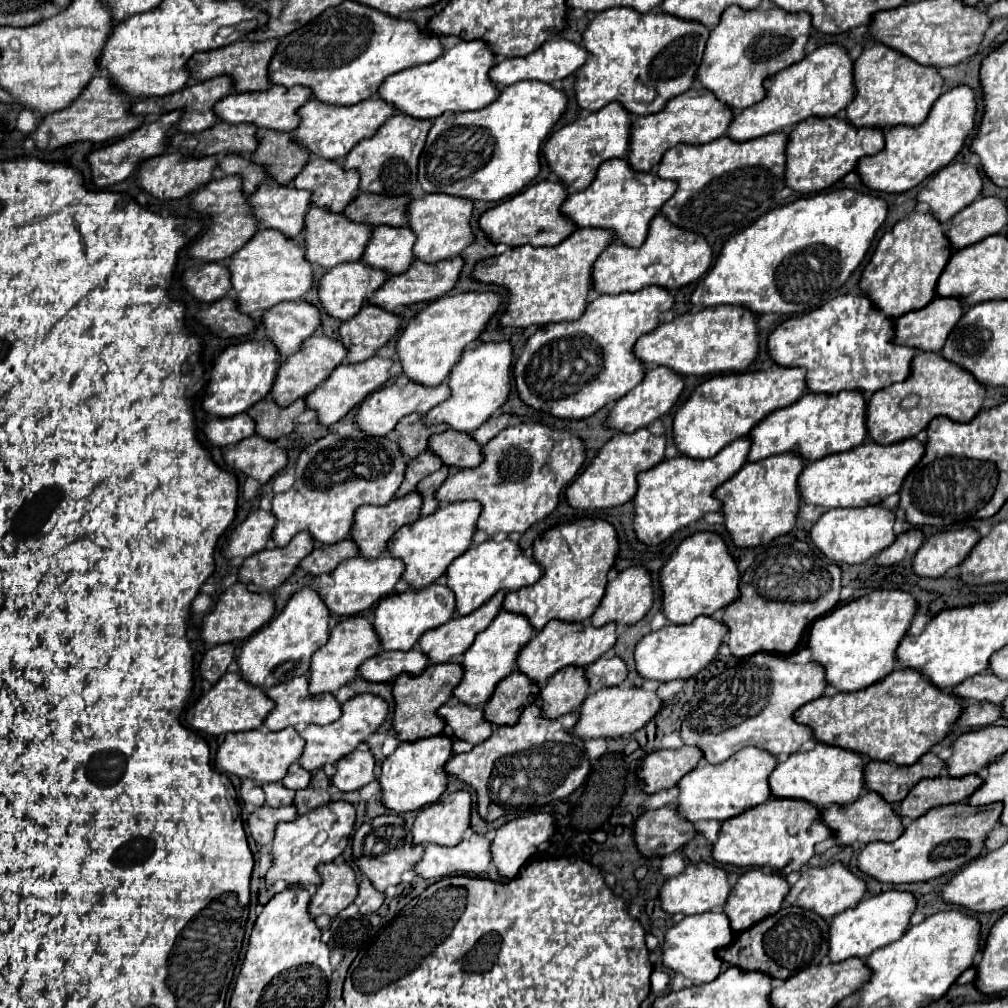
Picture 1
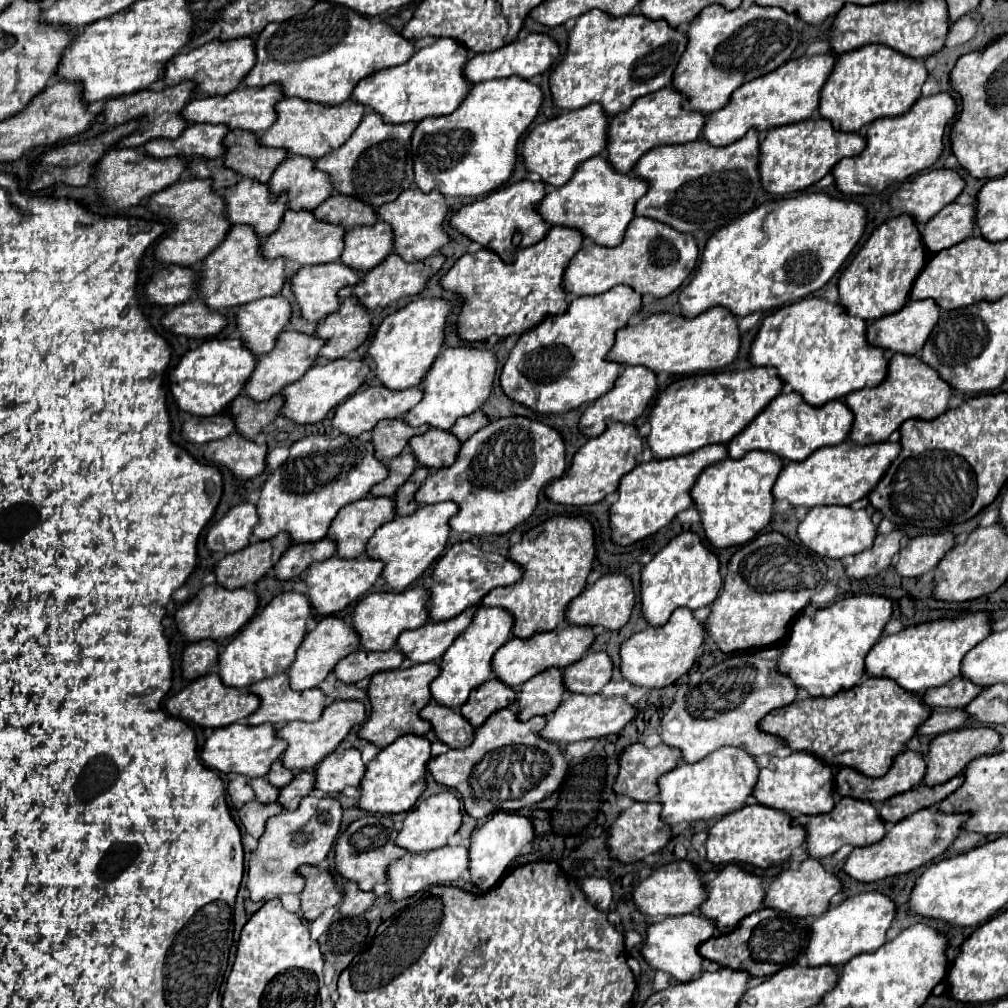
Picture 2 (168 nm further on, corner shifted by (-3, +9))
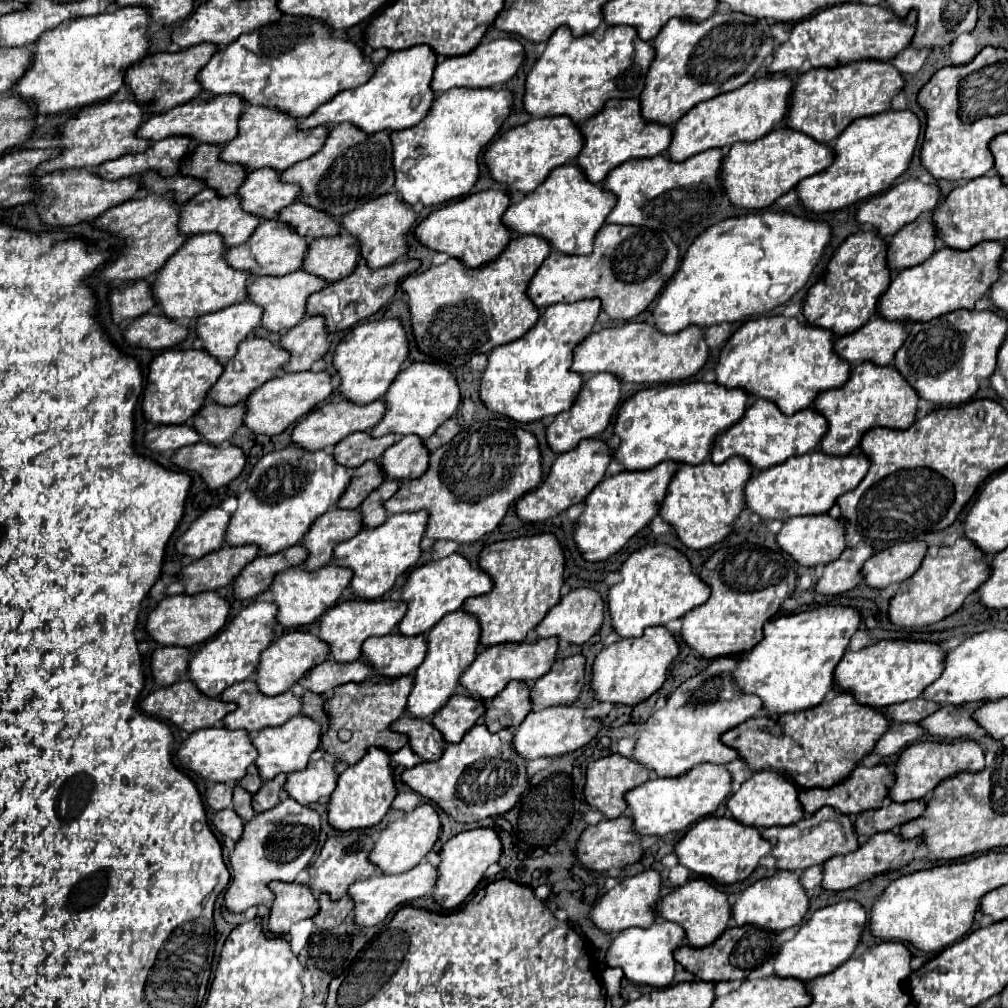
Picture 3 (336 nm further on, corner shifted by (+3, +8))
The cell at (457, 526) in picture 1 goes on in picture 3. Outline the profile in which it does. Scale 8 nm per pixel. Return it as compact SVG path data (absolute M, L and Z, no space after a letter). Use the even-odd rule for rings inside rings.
M426 510L392 514L392 516L388 516L388 520L382 526L364 528L354 538L342 542L334 550L332 562L354 570L354 578L352 578L350 586L354 588L354 592L358 596L362 596L366 600L368 598L382 598L386 592L392 590L398 576L402 576L408 568L412 568L418 562L418 558L422 554L420 542L426 534L428 516L430 514Z

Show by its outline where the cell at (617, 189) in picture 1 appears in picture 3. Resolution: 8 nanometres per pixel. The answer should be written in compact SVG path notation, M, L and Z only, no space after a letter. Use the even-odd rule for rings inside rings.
M564 164L550 172L550 176L524 200L512 204L504 214L504 224L516 234L536 234L546 238L556 250L564 254L590 254L594 250L594 236L612 212L616 196L602 184L594 184L582 174L578 164Z

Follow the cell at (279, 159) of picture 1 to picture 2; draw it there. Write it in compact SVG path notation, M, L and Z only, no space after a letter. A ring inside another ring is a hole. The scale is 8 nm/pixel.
M232 129L226 133L222 145L226 149L224 167L260 183L266 183L274 169L286 159L284 149L258 145L258 137L250 131Z

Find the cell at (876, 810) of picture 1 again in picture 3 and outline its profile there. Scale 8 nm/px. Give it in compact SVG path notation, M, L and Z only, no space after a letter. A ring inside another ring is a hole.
M824 806L818 812L808 814L800 822L790 824L790 826L764 828L760 830L760 834L772 842L774 846L772 854L778 858L780 870L800 870L802 872L814 864L826 862L828 858L836 854L850 854L860 846L858 834L856 834L856 828L850 816L834 810L832 806Z

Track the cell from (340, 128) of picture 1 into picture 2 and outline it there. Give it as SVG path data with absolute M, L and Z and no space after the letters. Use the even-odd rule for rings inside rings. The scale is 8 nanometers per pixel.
M282 99L276 105L276 125L272 125L268 131L260 135L260 145L284 149L290 157L308 157L308 159L320 159L320 155L328 155L328 151L334 151L352 135L352 131L358 127L360 119L364 115L364 107L356 103L342 103L334 107L308 103L304 99Z

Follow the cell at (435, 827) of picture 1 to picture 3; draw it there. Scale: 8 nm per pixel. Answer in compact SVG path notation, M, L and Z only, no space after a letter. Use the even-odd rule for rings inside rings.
M422 804L412 812L402 814L398 820L394 820L392 824L388 824L384 828L384 832L380 834L380 838L376 840L376 846L372 850L370 860L384 872L384 874L400 874L406 872L410 868L414 868L416 864L420 864L426 854L434 848L438 834L440 834L442 822L440 816L436 812L436 808L432 804Z

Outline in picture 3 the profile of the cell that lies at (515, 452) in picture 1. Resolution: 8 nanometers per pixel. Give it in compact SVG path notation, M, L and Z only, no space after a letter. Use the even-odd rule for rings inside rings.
M490 418L464 428L448 444L434 450L426 474L402 482L402 488L386 500L386 510L390 514L428 510L428 538L468 544L492 532L508 510L540 482L542 454L538 438L510 418Z

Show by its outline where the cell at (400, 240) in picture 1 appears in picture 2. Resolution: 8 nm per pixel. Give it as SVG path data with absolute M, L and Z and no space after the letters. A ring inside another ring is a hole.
M386 223L354 227L344 233L340 263L358 273L366 273L392 251L392 229Z

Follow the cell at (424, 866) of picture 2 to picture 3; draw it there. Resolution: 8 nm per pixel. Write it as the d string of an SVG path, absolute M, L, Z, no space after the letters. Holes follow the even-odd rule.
M428 860L420 862L408 872L402 874L378 874L374 878L358 880L354 886L350 886L350 896L354 898L354 920L358 926L374 926L378 922L384 922L390 912L396 912L404 904L418 900L422 896L430 896L434 892L434 882L438 880L438 866L430 864Z

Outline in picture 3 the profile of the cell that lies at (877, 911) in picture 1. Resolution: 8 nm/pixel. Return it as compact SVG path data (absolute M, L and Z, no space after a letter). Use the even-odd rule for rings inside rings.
M844 900L826 908L816 910L790 938L786 944L782 944L780 952L774 958L774 970L778 976L784 978L798 978L802 982L810 982L826 972L832 972L838 968L838 964L846 962L856 946L862 940L864 928L868 924L868 914L862 904L854 900Z

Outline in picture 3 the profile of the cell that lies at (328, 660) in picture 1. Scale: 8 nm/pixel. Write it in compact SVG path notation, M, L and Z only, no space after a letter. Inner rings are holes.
M302 630L286 632L280 638L276 638L274 644L270 644L270 648L266 652L262 652L262 664L256 672L258 686L262 688L262 692L266 692L270 696L282 694L282 692L290 690L294 684L298 684L298 680L310 668L322 664L328 658L330 658L330 646L322 644L322 640L318 640L318 636L314 636L310 632L302 632Z

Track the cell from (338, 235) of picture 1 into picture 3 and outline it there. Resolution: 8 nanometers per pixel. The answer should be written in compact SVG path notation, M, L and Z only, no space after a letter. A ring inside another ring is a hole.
M262 220L260 228L242 246L234 246L226 252L226 260L232 268L248 270L254 276L282 276L302 268L306 252L310 248L308 238L300 236L290 228L290 224L280 224L280 220Z

